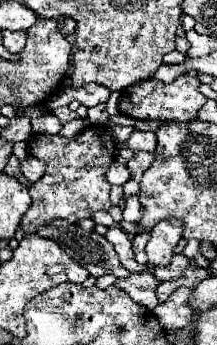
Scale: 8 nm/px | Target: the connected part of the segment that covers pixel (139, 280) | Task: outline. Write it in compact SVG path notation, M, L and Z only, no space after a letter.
M132 273L128 279L118 279L116 281L118 287L122 287L122 291L126 291L134 301L138 301L140 305L154 309L158 305L158 297L156 297L156 287L160 285L160 281L154 277L154 273Z

